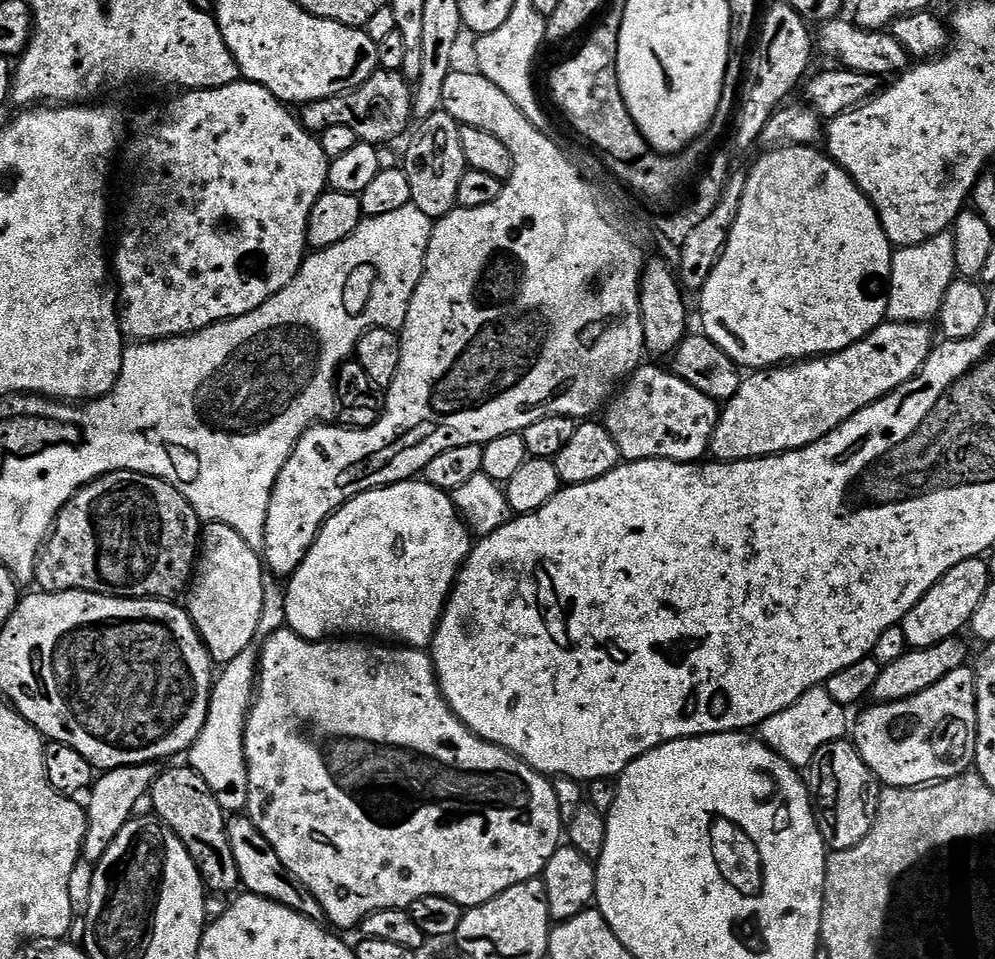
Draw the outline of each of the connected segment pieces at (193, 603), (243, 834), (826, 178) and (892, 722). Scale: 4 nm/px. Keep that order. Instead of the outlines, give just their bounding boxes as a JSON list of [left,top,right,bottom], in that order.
[[186,522,265,665],[227,814,324,921],[698,146,894,370],[850,667,976,788]]

